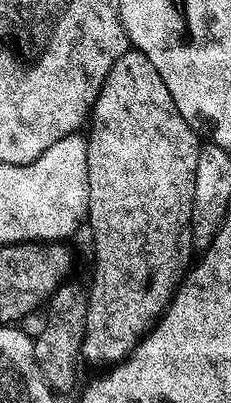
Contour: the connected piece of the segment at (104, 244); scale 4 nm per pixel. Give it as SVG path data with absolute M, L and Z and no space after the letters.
M128 47L113 63L91 109L85 136L89 163L86 224L91 225L91 241L95 244L95 274L91 289L86 290L87 322L81 357L84 362L111 367L125 360L151 332L193 264L193 179L201 138L181 119L177 103L173 103L173 95L169 95L169 87L165 87L153 63L134 47Z

